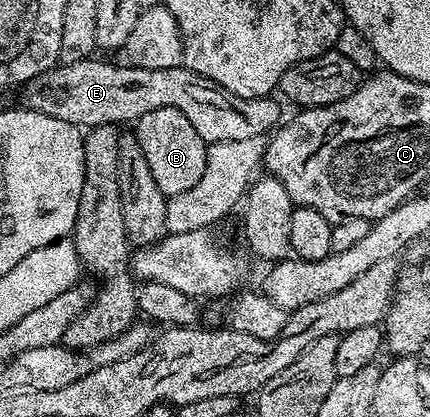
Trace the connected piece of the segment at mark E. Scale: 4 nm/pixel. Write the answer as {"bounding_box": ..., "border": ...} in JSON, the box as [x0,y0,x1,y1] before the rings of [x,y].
{"bounding_box":[27,57,282,145],"border":[[[91,57],[80,59],[79,62],[63,63],[49,71],[38,72],[29,83],[32,93],[27,97],[28,108],[82,129],[121,125],[123,121],[131,123],[155,109],[175,108],[191,121],[201,139],[209,145],[247,143],[259,135],[268,136],[282,122],[281,107],[276,98],[233,98],[217,83],[183,65],[171,69],[143,69],[136,65],[123,67],[95,60]]]}

